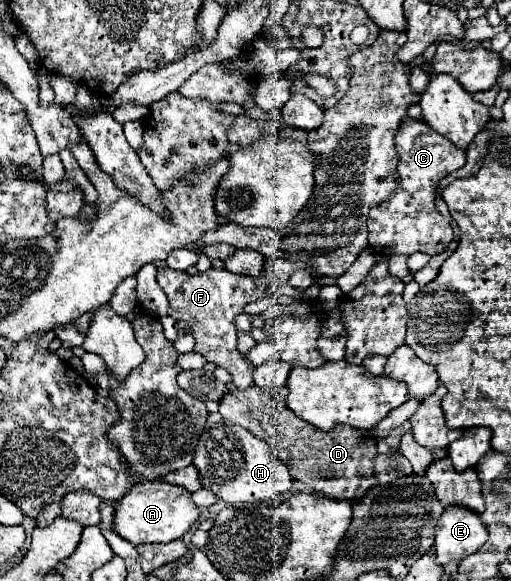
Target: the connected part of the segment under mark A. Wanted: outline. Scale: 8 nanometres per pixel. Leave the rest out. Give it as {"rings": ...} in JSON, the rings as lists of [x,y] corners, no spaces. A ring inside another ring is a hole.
{"rings":[[[142,481],[132,487],[122,499],[114,503],[112,531],[126,541],[140,543],[170,543],[180,539],[194,521],[198,521],[198,507],[192,503],[190,493],[182,487],[162,483],[162,481]]]}

